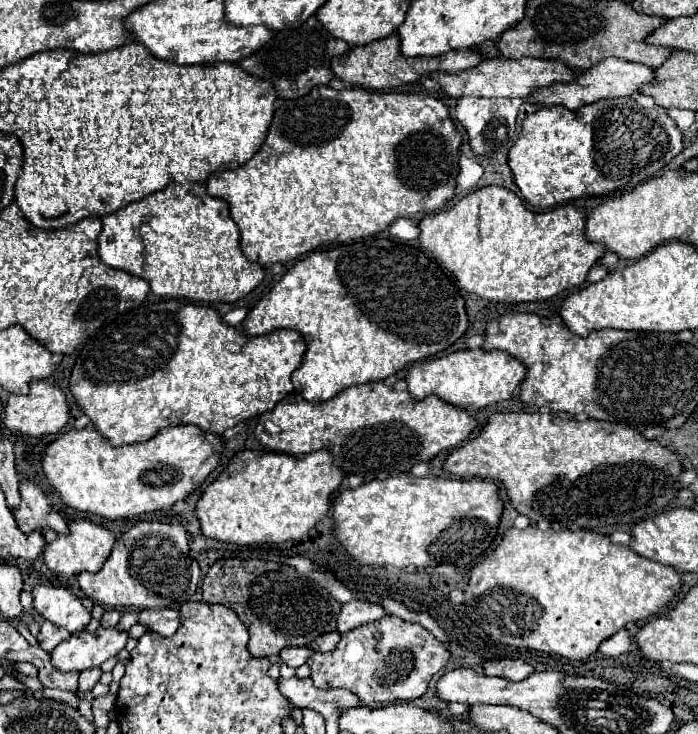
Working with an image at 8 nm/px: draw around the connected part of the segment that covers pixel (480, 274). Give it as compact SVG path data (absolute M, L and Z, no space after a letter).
M493 185L465 195L445 211L425 215L419 221L419 243L445 271L455 277L459 291L475 293L499 303L523 303L555 297L563 289L581 285L587 279L587 271L605 253L605 247L589 243L583 237L583 227L585 219L573 205L561 205L553 211L533 211L525 207L513 191Z

